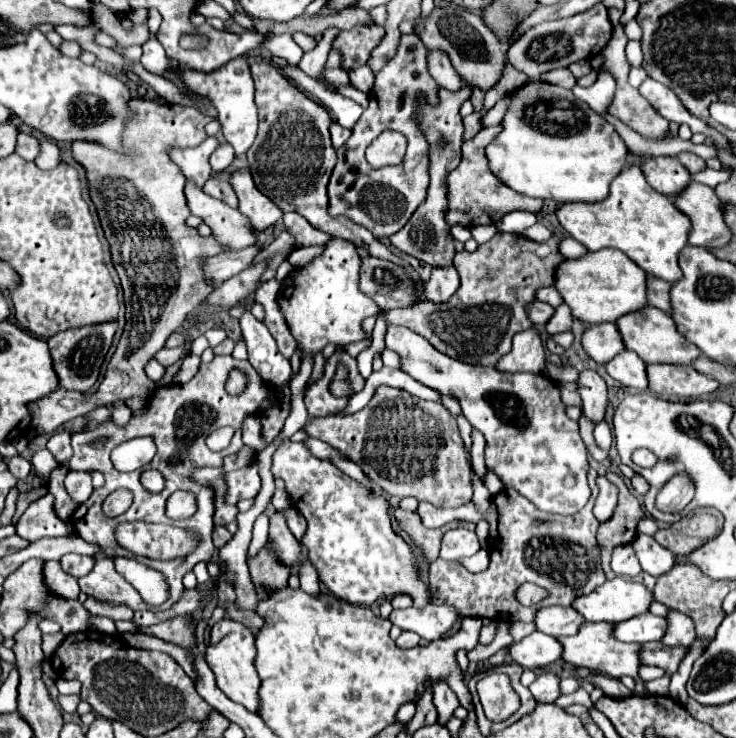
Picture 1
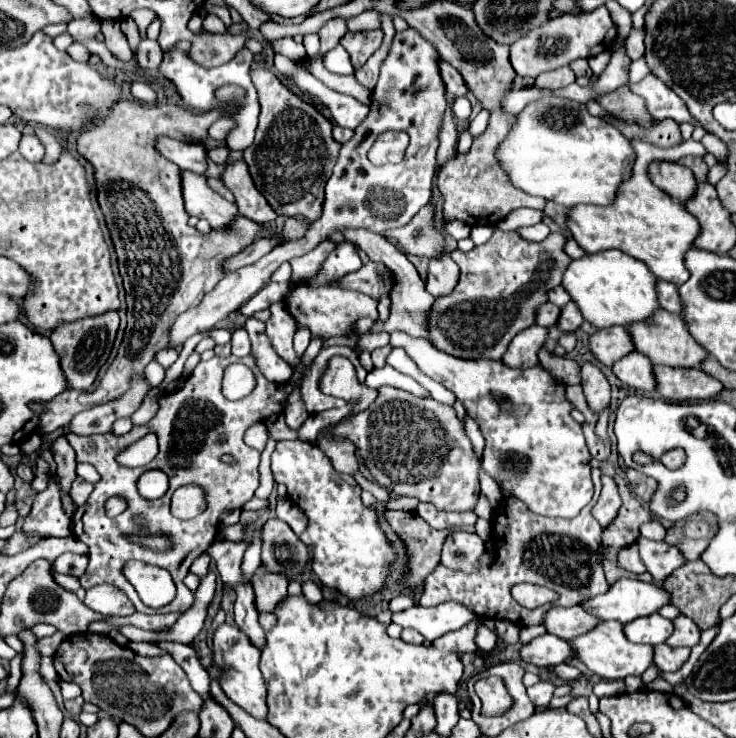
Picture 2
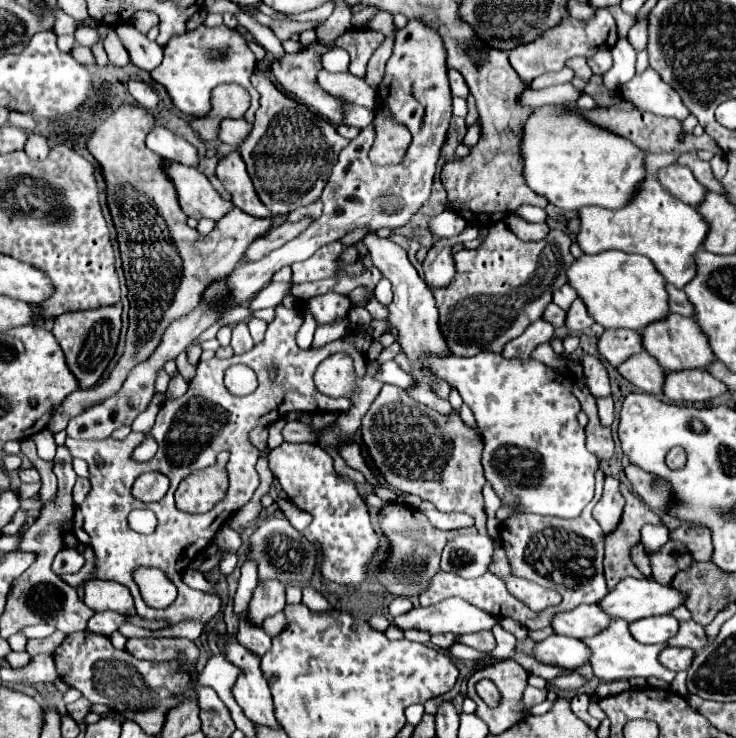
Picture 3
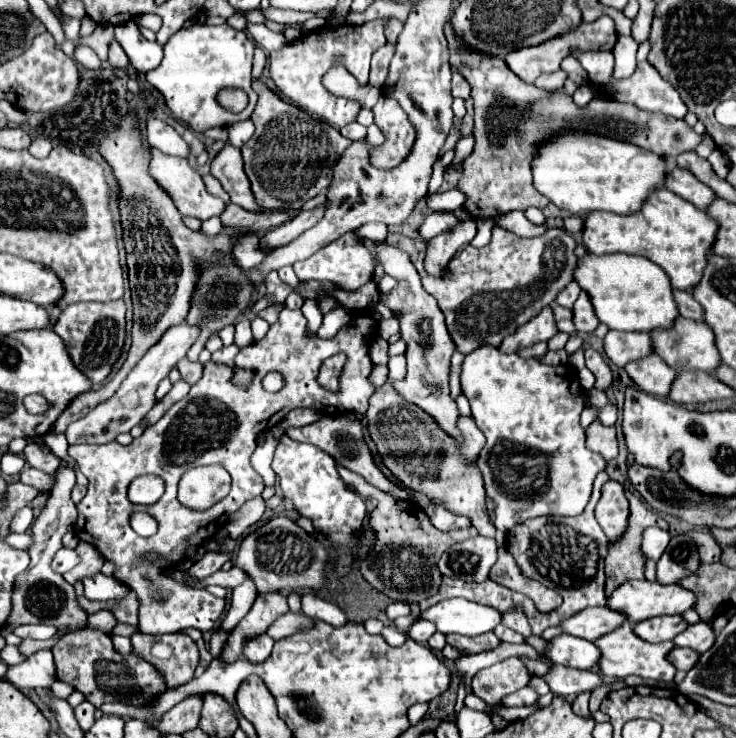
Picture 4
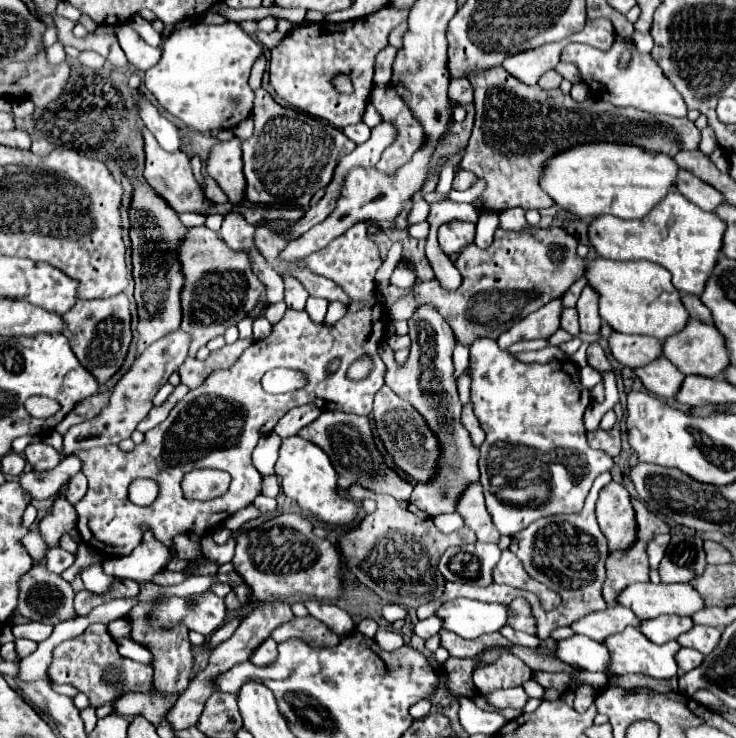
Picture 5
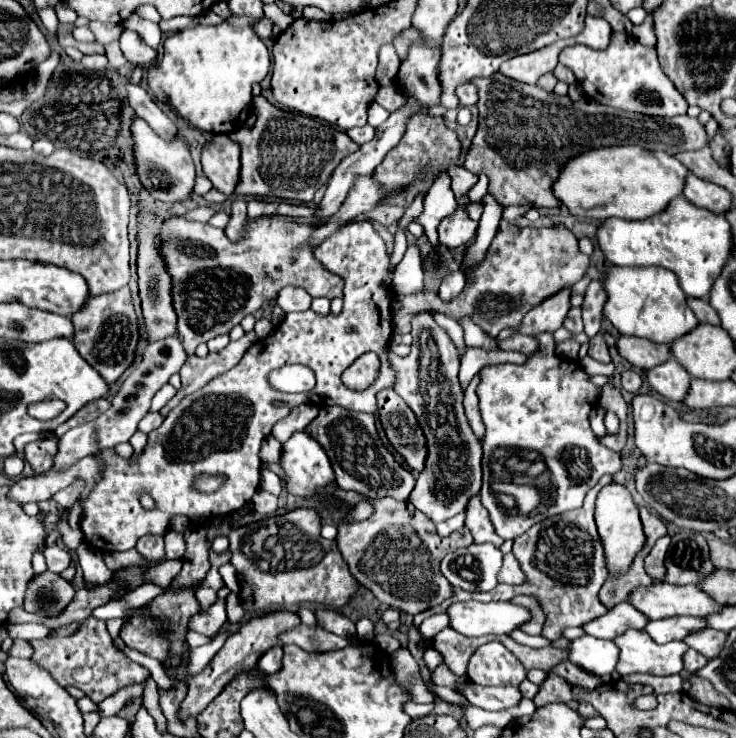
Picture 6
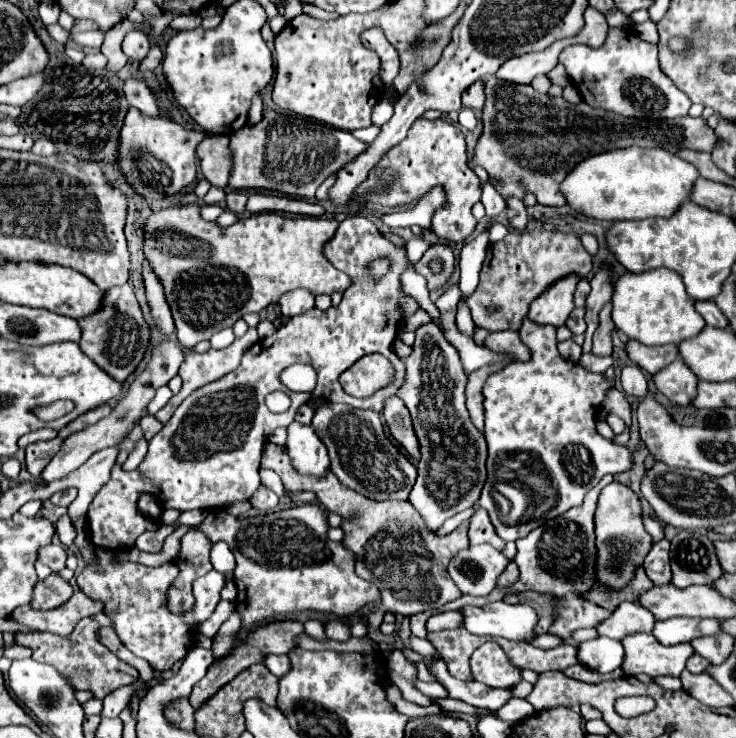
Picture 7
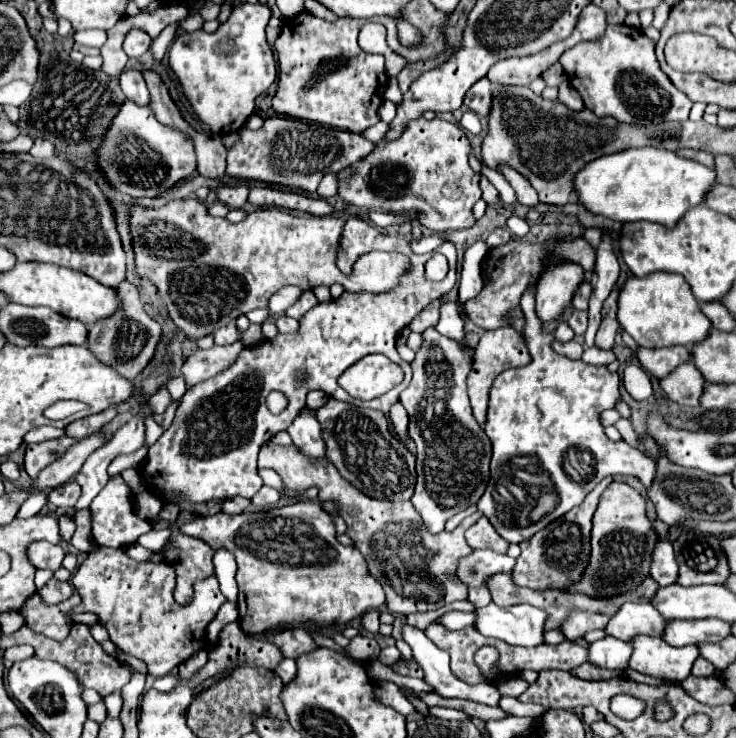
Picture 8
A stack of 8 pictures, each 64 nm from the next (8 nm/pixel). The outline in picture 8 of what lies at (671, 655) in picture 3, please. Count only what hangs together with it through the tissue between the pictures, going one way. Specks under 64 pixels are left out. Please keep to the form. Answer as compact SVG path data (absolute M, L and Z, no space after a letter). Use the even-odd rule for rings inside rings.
M698 658L698 660L694 662L692 674L694 674L694 676L716 676L716 668L714 668L706 658Z

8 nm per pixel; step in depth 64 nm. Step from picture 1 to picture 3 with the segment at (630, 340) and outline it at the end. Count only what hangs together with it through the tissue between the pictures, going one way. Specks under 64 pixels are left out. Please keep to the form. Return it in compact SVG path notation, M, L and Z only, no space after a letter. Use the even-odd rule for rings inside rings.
M670 314L658 324L650 324L644 330L646 350L666 368L666 370L688 370L688 368L708 368L714 362L714 352L708 344L708 336L702 332L700 324L694 318L684 318Z

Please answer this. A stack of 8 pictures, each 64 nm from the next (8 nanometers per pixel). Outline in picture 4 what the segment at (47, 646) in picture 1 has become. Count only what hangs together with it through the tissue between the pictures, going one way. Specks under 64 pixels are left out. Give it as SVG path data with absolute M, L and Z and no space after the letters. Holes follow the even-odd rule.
M50 638L50 640L22 640L22 644L18 646L18 650L24 654L24 656L30 656L30 654L34 654L34 652L38 652L40 648L44 648L44 646L54 646L56 642L54 642L54 638Z

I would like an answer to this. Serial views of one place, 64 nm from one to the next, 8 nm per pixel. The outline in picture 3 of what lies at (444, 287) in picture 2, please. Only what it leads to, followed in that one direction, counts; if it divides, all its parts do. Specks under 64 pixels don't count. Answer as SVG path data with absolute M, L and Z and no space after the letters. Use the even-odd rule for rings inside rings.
M466 224L464 232L460 232L458 236L452 238L440 238L438 242L434 242L428 250L428 256L422 264L424 268L424 278L426 282L434 288L434 286L446 286L450 284L450 280L454 278L454 262L452 262L452 250L458 244L464 244L468 240L478 238L478 228L472 224Z

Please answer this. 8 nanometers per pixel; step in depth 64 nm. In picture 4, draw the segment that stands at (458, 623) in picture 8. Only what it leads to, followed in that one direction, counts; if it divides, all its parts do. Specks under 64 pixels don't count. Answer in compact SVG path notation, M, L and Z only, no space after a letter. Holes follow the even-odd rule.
M418 620L412 628L410 628L410 638L412 640L416 640L416 642L426 642L432 634L436 632L436 626L434 626L434 622L430 622L430 620Z

